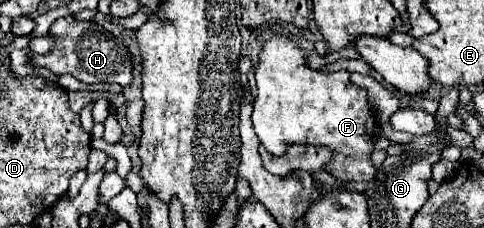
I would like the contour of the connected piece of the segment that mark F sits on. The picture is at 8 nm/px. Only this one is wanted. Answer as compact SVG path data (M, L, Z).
M273 36L263 44L263 52L259 56L259 64L255 68L257 78L257 98L253 104L253 128L261 140L261 144L273 154L283 156L285 146L289 144L311 144L325 146L333 152L333 160L325 166L325 170L343 182L369 182L375 176L375 168L371 162L371 154L375 148L375 118L369 108L367 90L355 86L349 80L349 72L331 72L323 74L313 68L307 68L303 50L287 36Z

